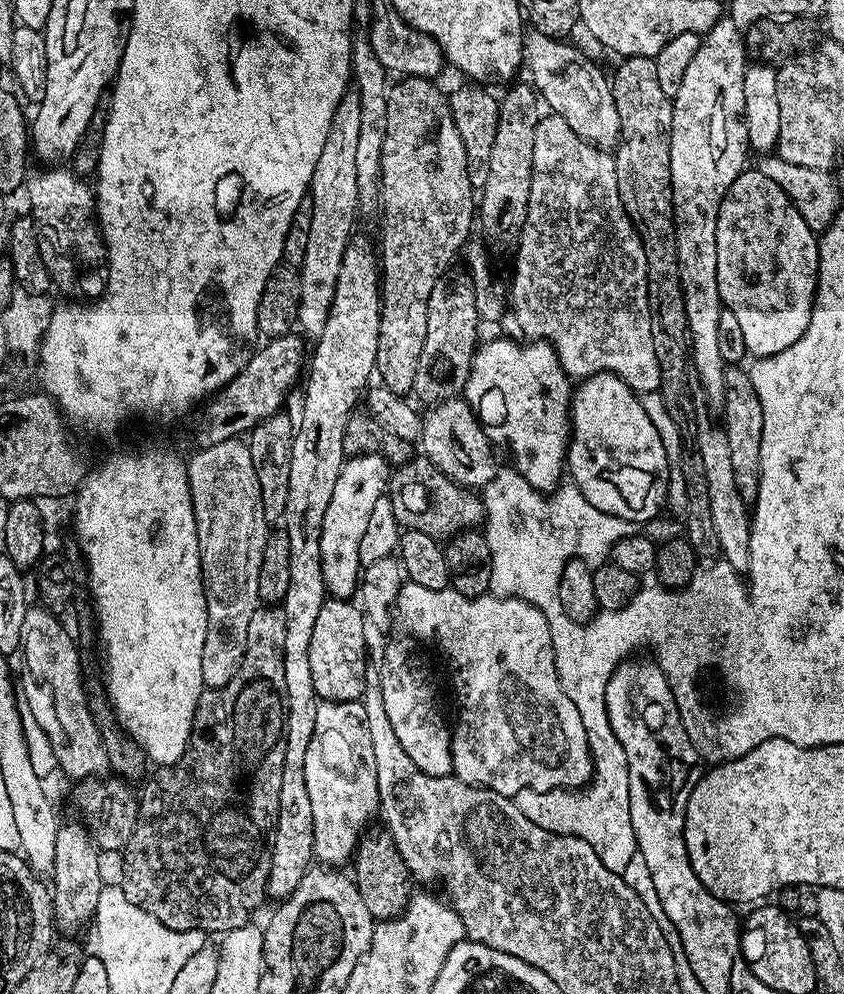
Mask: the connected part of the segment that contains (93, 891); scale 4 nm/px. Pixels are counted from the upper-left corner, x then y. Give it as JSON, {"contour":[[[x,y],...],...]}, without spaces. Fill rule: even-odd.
{"contour":[[[77,819],[61,821],[58,837],[55,839],[54,866],[50,873],[50,904],[54,906],[54,918],[63,935],[72,936],[84,922],[88,923],[95,917],[98,898],[104,887],[100,872],[99,849],[92,840],[92,835],[81,821]]]}

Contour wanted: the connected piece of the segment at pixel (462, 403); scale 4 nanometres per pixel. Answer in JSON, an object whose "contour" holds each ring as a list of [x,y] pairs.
{"contour":[[[463,398],[433,404],[423,413],[418,444],[419,447],[420,444],[424,447],[421,448],[422,455],[429,459],[443,476],[464,488],[482,490],[491,482],[498,469],[494,446],[488,441],[488,436],[482,430],[472,407]]]}

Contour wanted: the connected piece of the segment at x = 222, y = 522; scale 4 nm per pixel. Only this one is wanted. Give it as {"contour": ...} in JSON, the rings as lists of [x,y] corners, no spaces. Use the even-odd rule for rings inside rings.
{"contour":[[[233,438],[226,442],[218,442],[218,446],[201,448],[193,451],[193,453],[192,460],[189,459],[187,461],[188,485],[190,486],[190,494],[192,495],[194,518],[196,519],[196,533],[198,534],[198,546],[200,547],[200,573],[204,579],[204,597],[206,598],[206,614],[208,615],[208,621],[206,622],[206,642],[202,642],[202,678],[204,679],[205,688],[221,688],[222,686],[226,686],[226,682],[230,682],[230,678],[234,678],[234,674],[242,662],[244,651],[246,650],[246,630],[250,630],[250,618],[258,615],[258,609],[256,607],[261,607],[262,604],[260,595],[258,594],[258,570],[262,567],[262,550],[266,546],[270,523],[263,514],[258,476],[250,460],[250,450],[243,439]]]}

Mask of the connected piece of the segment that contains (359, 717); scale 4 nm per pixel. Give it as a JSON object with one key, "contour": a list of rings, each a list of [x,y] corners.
{"contour":[[[325,700],[318,703],[318,719],[314,722],[310,746],[306,746],[304,769],[306,794],[310,794],[310,814],[314,814],[313,857],[324,866],[347,865],[353,859],[362,833],[369,827],[368,819],[380,811],[374,746],[370,746],[370,726],[366,726],[366,711],[360,700]]]}

